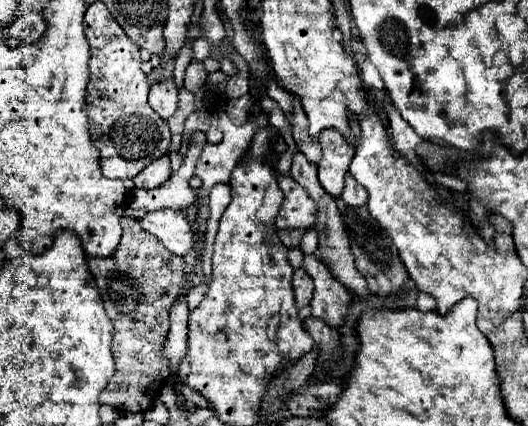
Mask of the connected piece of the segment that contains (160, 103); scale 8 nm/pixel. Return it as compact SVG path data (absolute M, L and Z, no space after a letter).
M162 81L162 83L154 83L150 89L150 97L148 97L150 107L158 113L158 117L162 117L164 121L168 121L178 105L178 91L174 81Z

